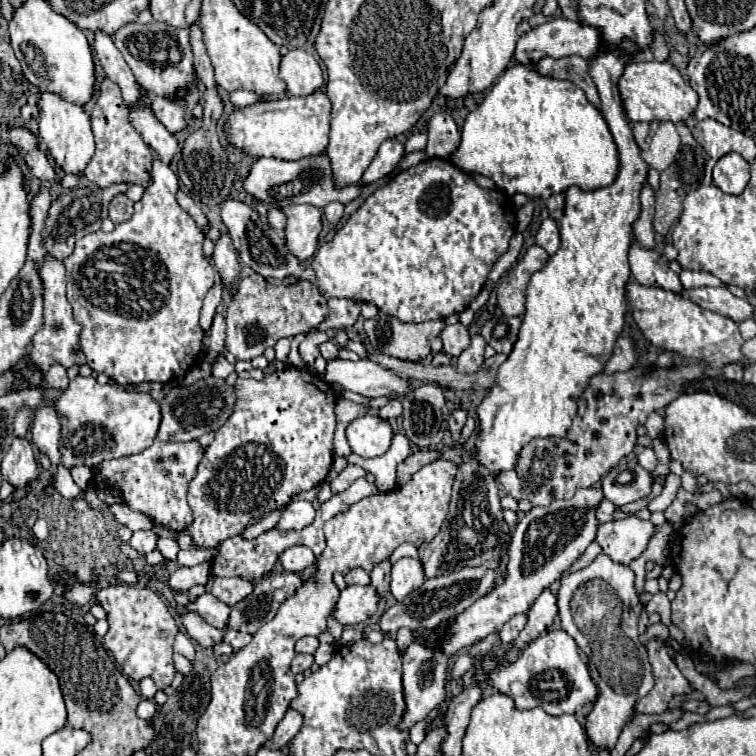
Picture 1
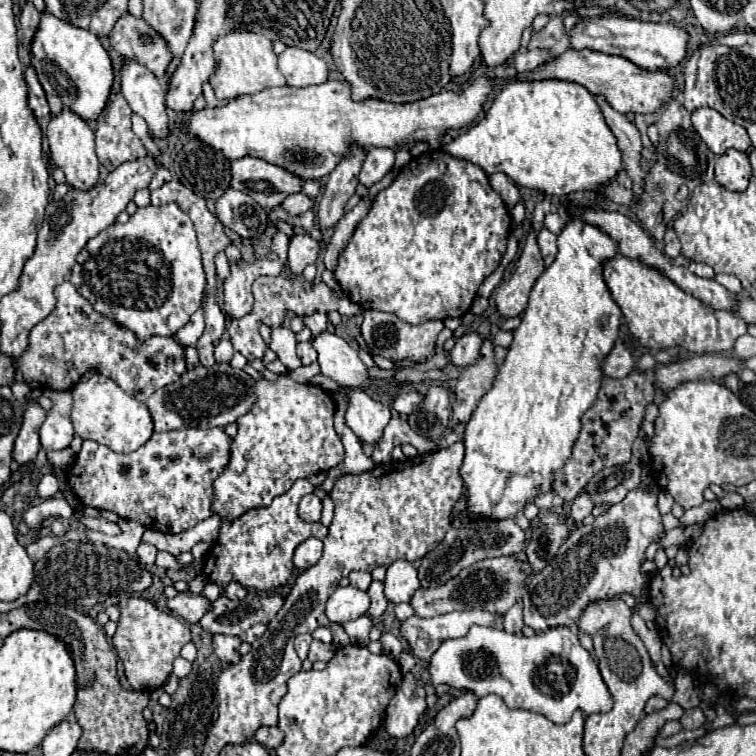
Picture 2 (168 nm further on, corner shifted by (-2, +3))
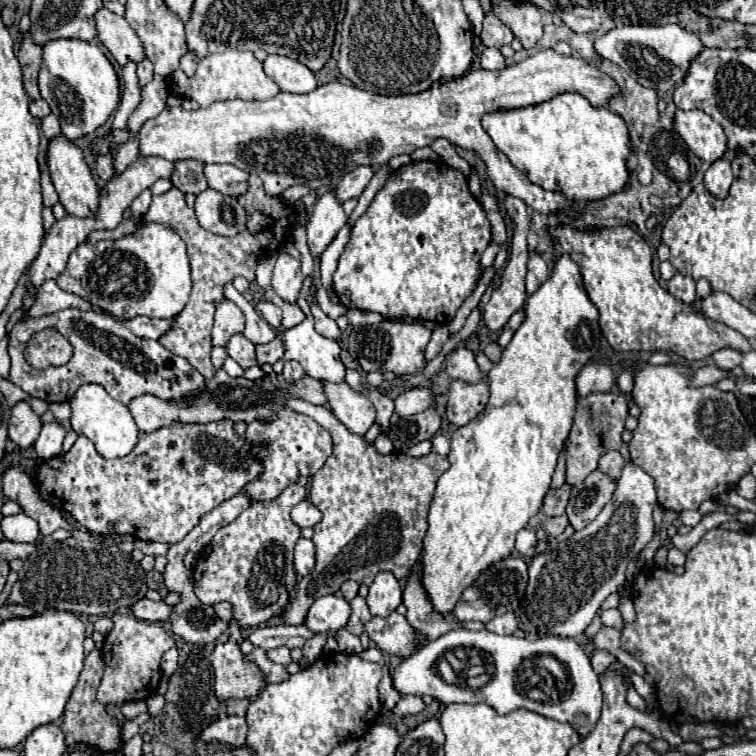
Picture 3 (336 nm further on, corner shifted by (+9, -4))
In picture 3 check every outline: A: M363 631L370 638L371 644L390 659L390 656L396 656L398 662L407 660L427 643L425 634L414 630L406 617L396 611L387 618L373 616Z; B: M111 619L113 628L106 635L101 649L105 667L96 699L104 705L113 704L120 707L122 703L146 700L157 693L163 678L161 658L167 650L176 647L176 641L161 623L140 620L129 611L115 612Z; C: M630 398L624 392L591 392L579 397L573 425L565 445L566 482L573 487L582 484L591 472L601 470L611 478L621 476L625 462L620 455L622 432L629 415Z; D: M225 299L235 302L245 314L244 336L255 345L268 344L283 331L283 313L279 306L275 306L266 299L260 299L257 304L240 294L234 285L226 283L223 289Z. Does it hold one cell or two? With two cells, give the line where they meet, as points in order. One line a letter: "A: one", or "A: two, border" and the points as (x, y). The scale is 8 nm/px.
A: one
B: one
C: two, border (618, 451), (608, 451), (599, 460), (597, 469)
D: two, border (256, 304), (256, 310), (279, 332)

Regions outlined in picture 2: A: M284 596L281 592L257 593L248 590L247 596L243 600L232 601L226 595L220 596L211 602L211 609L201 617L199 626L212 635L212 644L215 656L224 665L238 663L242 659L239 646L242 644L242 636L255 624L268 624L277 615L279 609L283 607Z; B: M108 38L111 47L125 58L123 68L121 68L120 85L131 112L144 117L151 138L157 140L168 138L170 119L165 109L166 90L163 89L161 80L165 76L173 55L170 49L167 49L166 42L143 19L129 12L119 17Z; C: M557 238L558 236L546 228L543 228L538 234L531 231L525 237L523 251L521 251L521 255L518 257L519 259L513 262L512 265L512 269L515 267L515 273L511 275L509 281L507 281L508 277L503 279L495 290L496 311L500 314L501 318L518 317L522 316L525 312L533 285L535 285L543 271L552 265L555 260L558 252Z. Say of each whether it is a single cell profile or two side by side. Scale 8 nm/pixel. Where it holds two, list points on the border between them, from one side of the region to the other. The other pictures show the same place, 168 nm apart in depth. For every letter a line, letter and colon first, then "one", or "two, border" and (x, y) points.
A: two, border (212, 636), (217, 633), (238, 635), (240, 637)
B: two, border (125, 58), (131, 58), (143, 64), (160, 80)
C: two, border (536, 234), (537, 246), (543, 264), (546, 267)

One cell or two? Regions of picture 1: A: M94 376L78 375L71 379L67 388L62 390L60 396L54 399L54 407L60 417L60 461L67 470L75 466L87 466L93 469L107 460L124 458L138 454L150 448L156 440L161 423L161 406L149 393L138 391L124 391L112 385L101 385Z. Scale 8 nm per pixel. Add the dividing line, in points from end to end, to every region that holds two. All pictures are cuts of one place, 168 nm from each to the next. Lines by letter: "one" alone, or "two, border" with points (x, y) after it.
A: one

